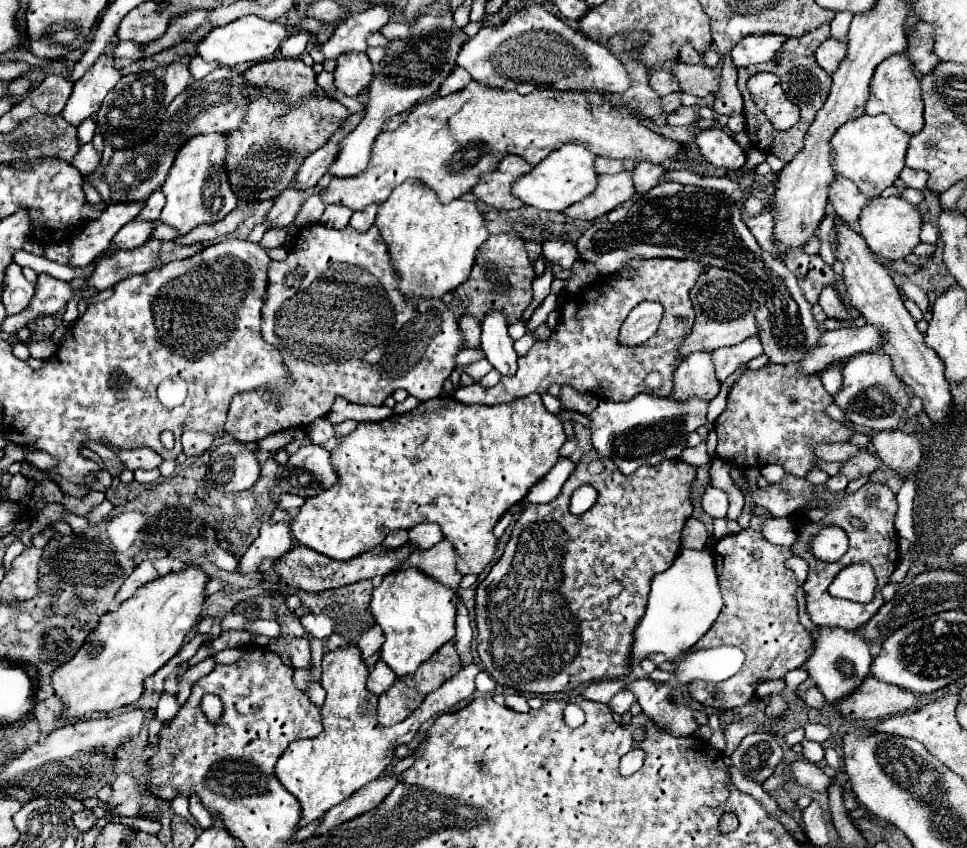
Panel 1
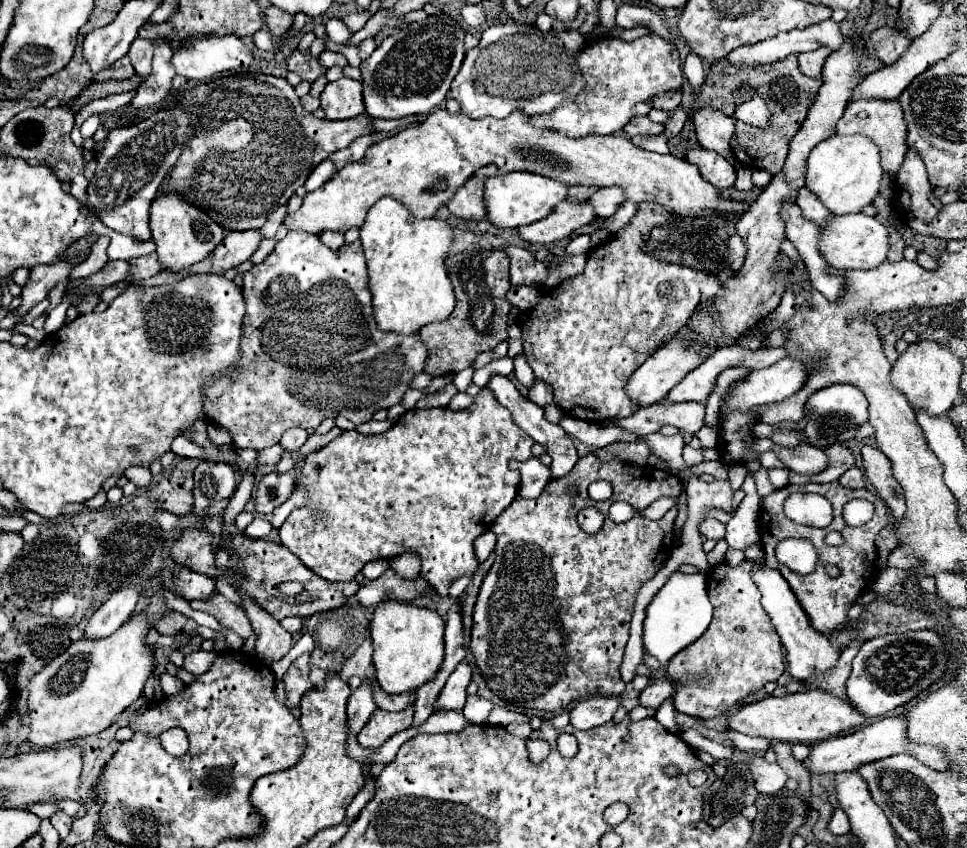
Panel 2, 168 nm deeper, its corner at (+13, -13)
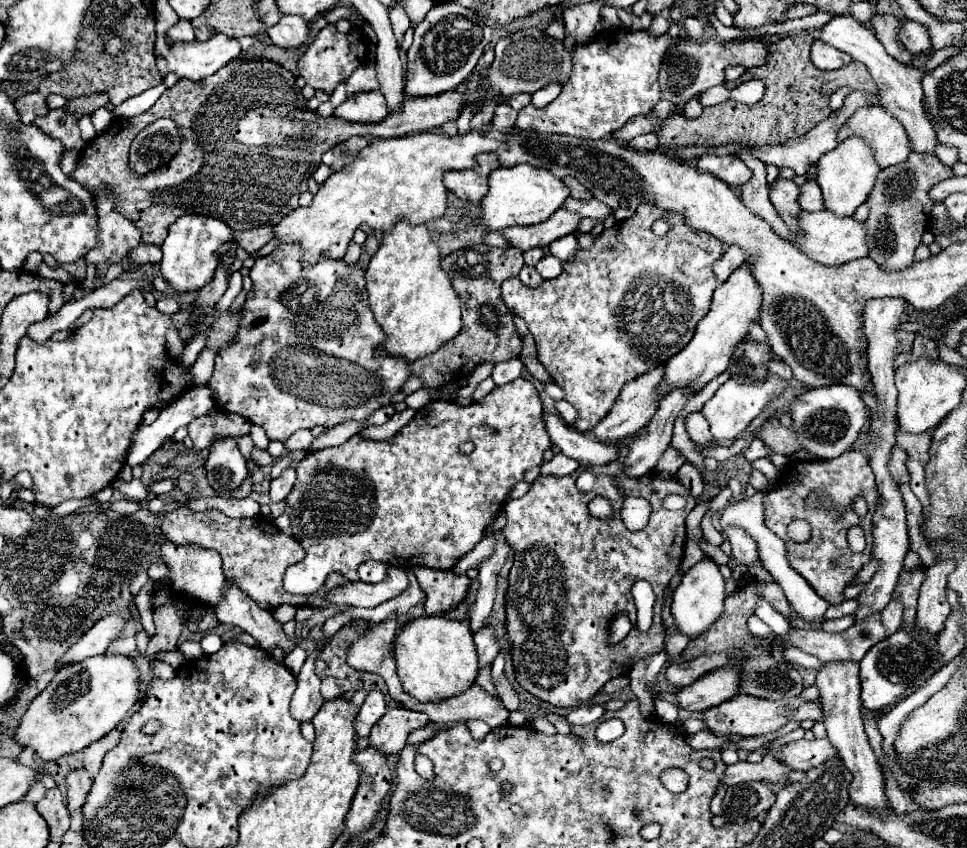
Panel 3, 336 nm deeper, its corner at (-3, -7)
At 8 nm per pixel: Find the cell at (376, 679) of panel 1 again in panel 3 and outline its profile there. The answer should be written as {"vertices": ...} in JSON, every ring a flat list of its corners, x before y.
{"vertices":[[372,690,366,696,366,700,364,700,364,704,362,704,362,708,360,708,360,712,358,712,356,720,354,720,356,734,358,736,368,736,370,728,384,716,384,712,386,712,384,694,378,692,378,690]]}

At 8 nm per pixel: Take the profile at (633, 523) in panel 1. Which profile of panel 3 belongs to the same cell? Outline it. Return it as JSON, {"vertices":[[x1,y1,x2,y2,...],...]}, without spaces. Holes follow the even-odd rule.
{"vertices":[[624,446,616,462,606,464,606,466,592,466,592,468,580,466,574,474,568,474,568,476,542,476,540,474,522,498,510,500,504,506,508,524,502,530,502,534,508,540,508,544,514,548,514,566,510,570,510,580,508,580,510,586,506,594,506,616,508,616,506,628,512,640,512,660,514,660,516,680,532,696,560,708,576,708,588,702,608,680,624,672,622,668,626,662,636,662,664,648,666,634,664,634,664,624,662,624,662,614,660,614,664,592,668,588,670,578,680,568,684,544,686,544,686,516,696,506,696,500,674,478,660,480,656,474,646,474,642,478,624,476,622,468,624,468,626,452,628,448],[584,470,592,470,592,474,596,476,596,486,592,494,604,496,606,500,612,502,612,520,598,520,590,516,588,512,590,492,582,494,576,488,576,478],[618,484,628,496,640,496,652,504,650,522,642,532,632,534,620,520,620,508,624,502,624,496,620,494],[670,494,684,496,686,508,674,510,674,512,666,510,662,506,662,500],[636,580,648,580,654,588,656,604,654,604,652,628,644,634,636,626,632,626,630,634,618,646,608,646,608,624,618,612,626,612,630,622,636,624,636,606,630,594]]}

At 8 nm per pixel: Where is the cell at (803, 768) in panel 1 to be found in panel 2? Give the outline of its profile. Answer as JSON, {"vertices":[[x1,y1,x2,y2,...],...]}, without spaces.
{"vertices":[[754,758,748,764,754,780,756,780,756,790,760,794,780,794,784,792,784,784,788,780,786,772,778,764,768,764,764,758]]}

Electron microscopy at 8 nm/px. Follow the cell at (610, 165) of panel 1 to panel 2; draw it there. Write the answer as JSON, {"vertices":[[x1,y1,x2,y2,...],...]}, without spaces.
{"vertices":[[568,186,568,200,574,200,574,202,580,202,580,200,588,200,592,192,596,192,598,188,596,186]]}

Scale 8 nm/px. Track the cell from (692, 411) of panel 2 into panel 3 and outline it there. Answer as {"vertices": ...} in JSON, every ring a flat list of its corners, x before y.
{"vertices":[[692,412,686,416,686,432,696,446,714,442,714,436,710,434,710,426,704,420,704,416,700,416,700,412]]}

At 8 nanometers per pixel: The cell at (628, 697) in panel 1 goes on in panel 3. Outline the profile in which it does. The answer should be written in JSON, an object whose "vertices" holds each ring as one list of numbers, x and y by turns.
{"vertices":[[584,704,584,706,578,706,574,708,566,720,570,726,574,724,592,724,596,720,600,720,604,714,604,704]]}

